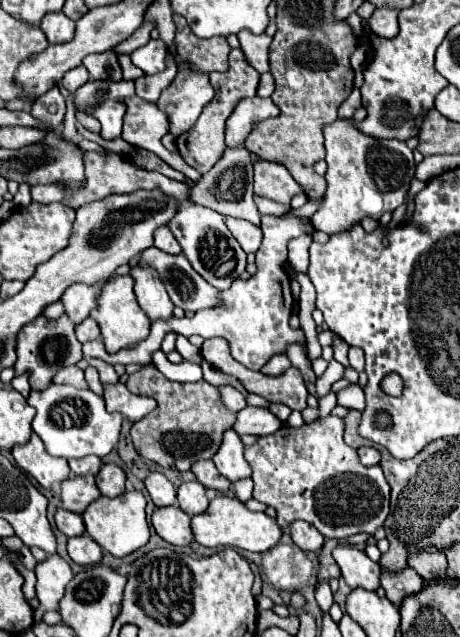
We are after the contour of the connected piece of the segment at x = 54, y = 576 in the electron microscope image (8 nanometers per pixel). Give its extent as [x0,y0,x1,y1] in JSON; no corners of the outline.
[34,553,72,621]

